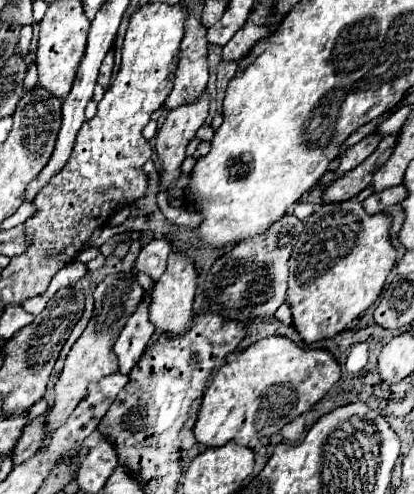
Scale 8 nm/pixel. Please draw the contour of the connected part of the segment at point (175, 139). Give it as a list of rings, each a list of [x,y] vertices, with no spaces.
[[[205,90],[195,102],[183,104],[183,106],[177,106],[177,108],[169,110],[169,114],[167,114],[167,118],[165,118],[165,122],[163,122],[163,126],[161,126],[159,132],[157,132],[157,144],[155,144],[157,154],[159,154],[161,162],[163,162],[161,188],[167,190],[169,184],[171,184],[173,180],[177,180],[177,176],[179,176],[179,172],[181,172],[181,162],[185,160],[185,146],[187,146],[187,142],[195,136],[195,130],[205,122],[207,112],[209,112],[209,92],[207,92],[207,90]]]

